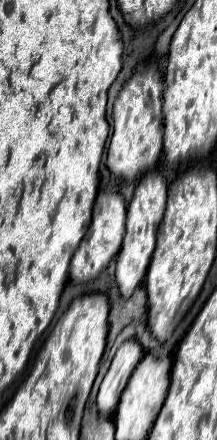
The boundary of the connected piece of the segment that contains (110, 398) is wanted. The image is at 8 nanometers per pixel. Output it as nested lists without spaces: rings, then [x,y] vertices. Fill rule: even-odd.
[[[127,339],[125,343],[121,343],[121,347],[117,349],[111,367],[99,387],[97,393],[97,407],[101,415],[113,415],[119,403],[119,397],[133,373],[133,369],[137,367],[137,363],[143,357],[143,347],[137,343],[137,339]]]

